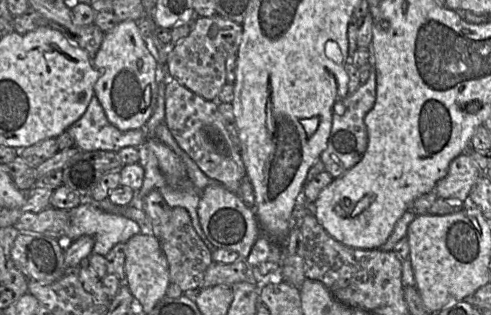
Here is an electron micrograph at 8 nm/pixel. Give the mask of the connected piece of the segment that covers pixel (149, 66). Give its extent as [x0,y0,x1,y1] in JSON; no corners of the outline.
[92,21,158,131]

